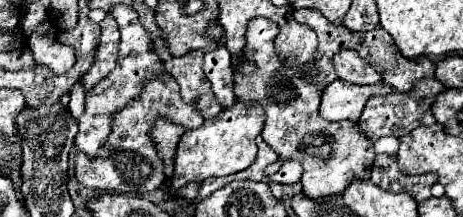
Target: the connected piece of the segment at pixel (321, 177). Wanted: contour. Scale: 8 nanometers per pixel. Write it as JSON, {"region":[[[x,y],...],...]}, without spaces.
{"region":[[[263,17],[249,21],[243,55],[257,65],[257,71],[253,75],[235,73],[235,97],[249,107],[253,103],[259,103],[263,107],[265,125],[261,137],[271,145],[275,153],[279,153],[279,159],[293,159],[303,165],[301,185],[309,199],[317,201],[327,195],[343,193],[353,179],[369,179],[375,161],[373,143],[359,131],[357,123],[333,123],[325,121],[319,115],[321,93],[315,85],[301,81],[295,71],[279,61],[273,49],[273,39],[277,33],[279,27],[273,21],[267,21]]]}

